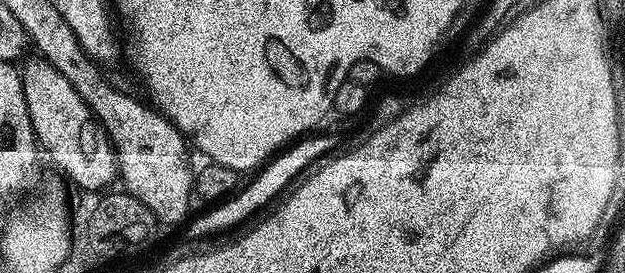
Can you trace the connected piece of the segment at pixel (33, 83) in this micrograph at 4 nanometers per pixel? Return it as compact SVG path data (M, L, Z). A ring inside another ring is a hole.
M31 57L23 65L23 95L27 99L33 133L37 136L37 144L43 150L48 164L50 161L55 168L66 173L77 184L75 186L78 190L108 190L112 186L109 184L116 182L119 177L117 151L112 141L105 132L99 132L95 114L79 91L75 91L75 87L67 83L67 79L63 79L63 75L59 75L59 71L55 71L55 67L51 67L51 63L44 57Z

